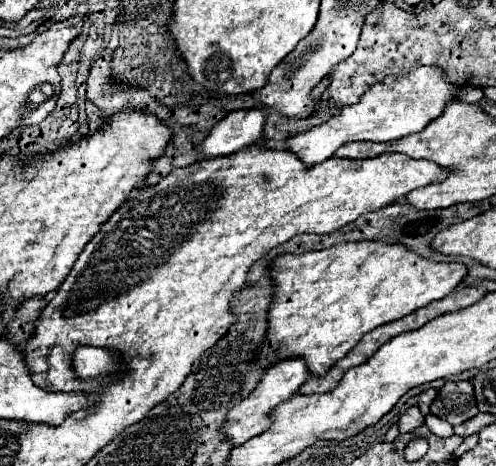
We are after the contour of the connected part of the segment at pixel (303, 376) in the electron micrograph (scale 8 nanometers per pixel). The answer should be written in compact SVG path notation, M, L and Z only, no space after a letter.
M302 357L282 359L282 361L278 361L276 365L272 365L270 369L266 369L266 373L262 375L258 387L256 387L244 401L240 401L240 403L228 413L228 417L226 417L226 421L224 421L226 439L232 439L234 445L242 445L242 443L246 443L248 439L252 439L254 435L266 431L266 429L274 423L274 417L270 415L270 411L272 411L278 403L282 403L282 401L290 399L294 393L298 393L300 385L304 385L308 377L310 377L310 371L308 371L306 361L304 361Z

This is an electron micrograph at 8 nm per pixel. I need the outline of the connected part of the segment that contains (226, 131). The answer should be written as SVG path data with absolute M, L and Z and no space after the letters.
M232 111L224 119L220 119L206 139L198 143L196 151L202 157L218 157L232 155L252 143L256 143L262 135L264 115L262 111Z

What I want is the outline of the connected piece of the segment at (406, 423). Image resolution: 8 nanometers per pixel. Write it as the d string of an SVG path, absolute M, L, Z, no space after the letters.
M410 407L402 417L400 417L400 421L398 421L398 431L400 433L408 433L408 431L412 431L414 427L418 427L418 425L422 425L424 423L424 415L420 413L420 409L418 407Z

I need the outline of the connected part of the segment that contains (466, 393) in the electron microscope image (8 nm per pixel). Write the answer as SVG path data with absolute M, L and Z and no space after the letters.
M470 381L446 383L432 401L430 413L448 421L450 425L460 425L472 419L478 413L472 383Z

